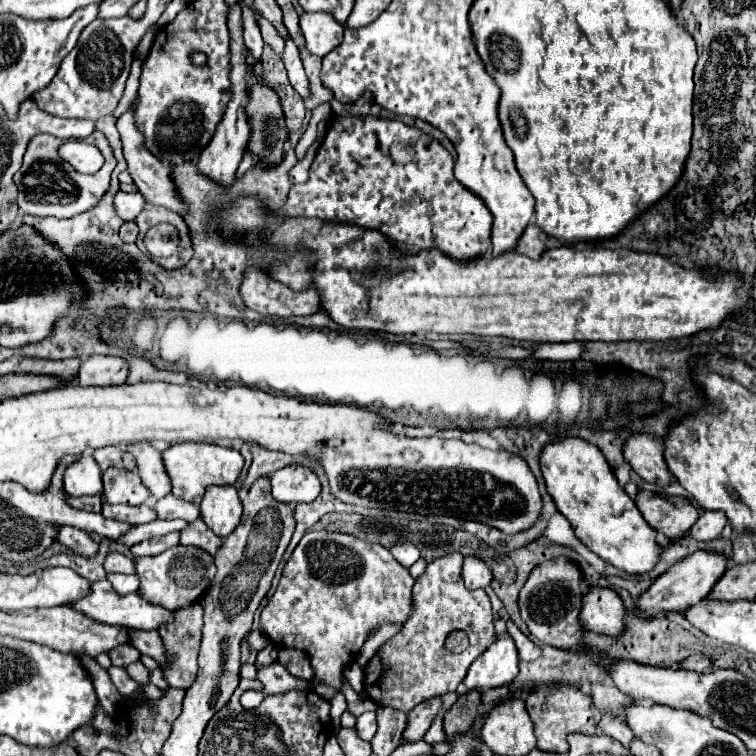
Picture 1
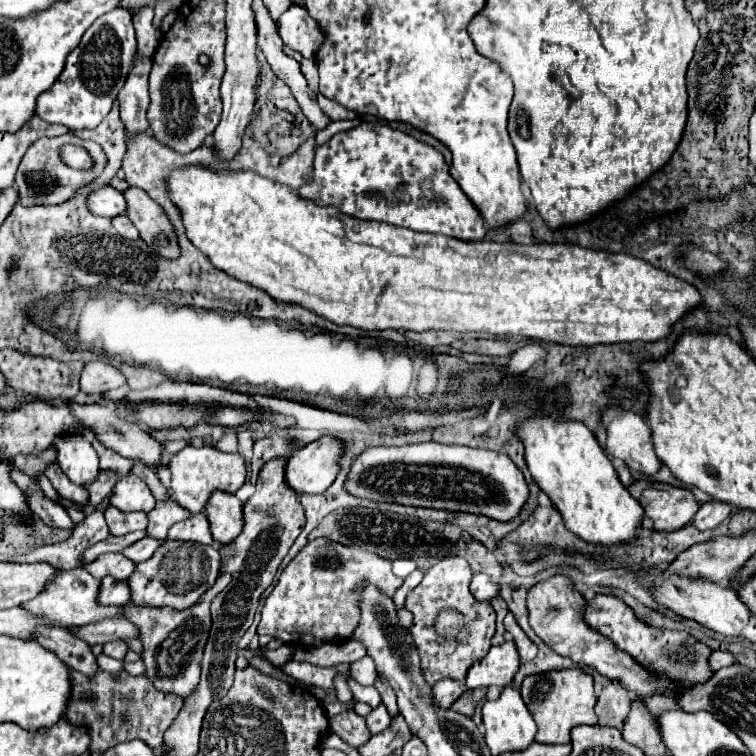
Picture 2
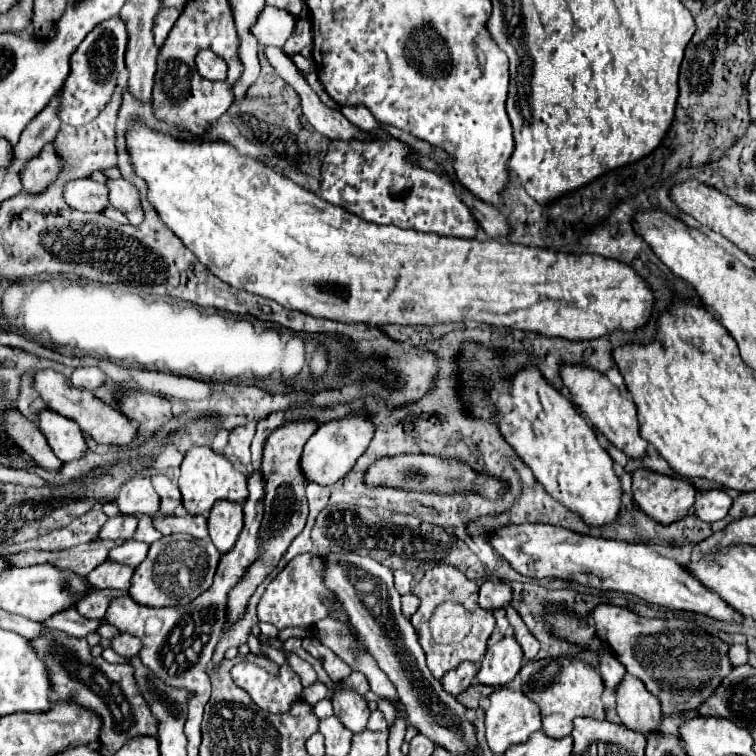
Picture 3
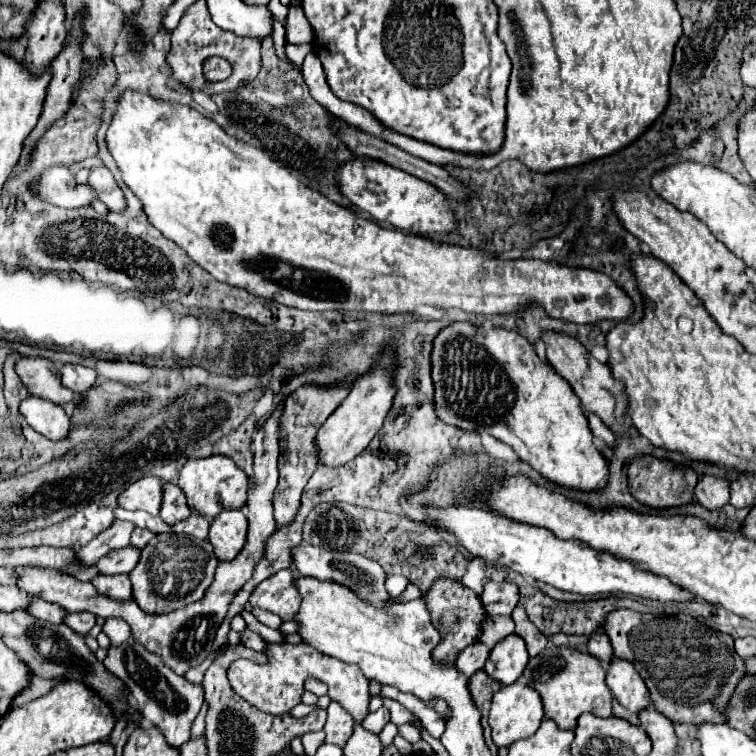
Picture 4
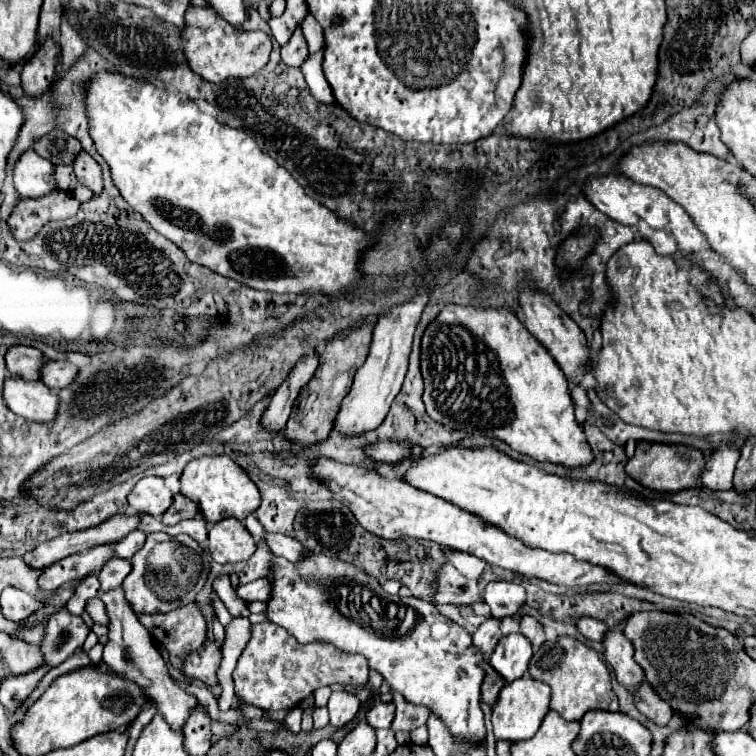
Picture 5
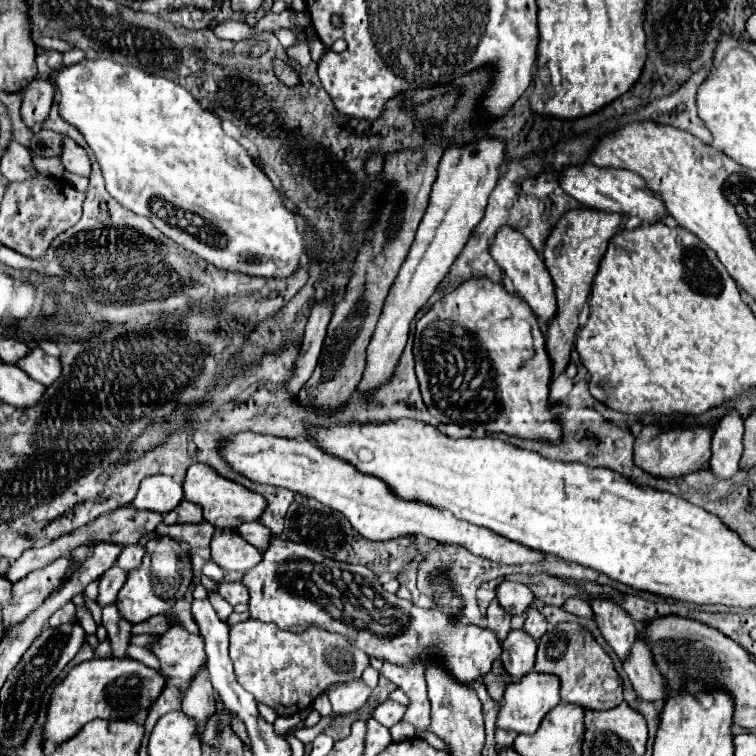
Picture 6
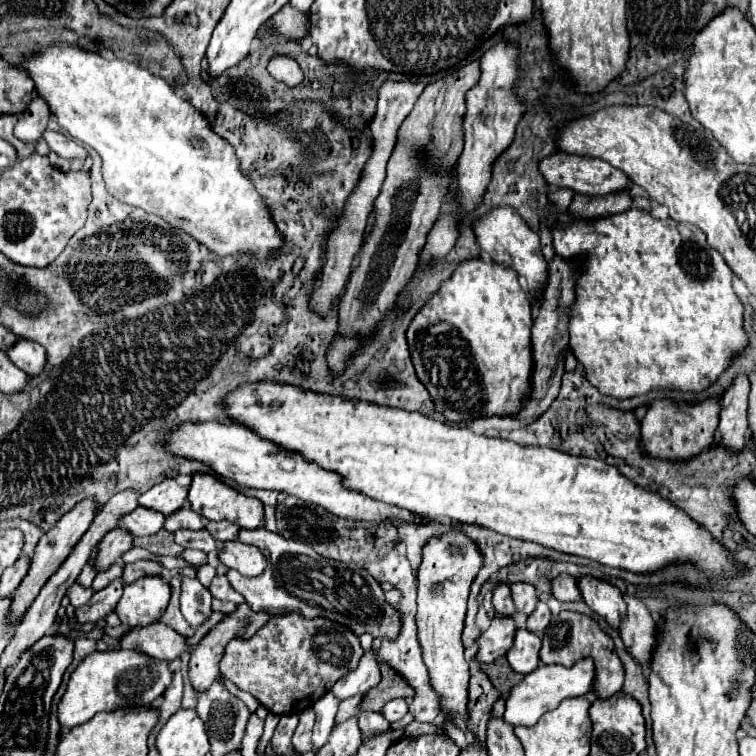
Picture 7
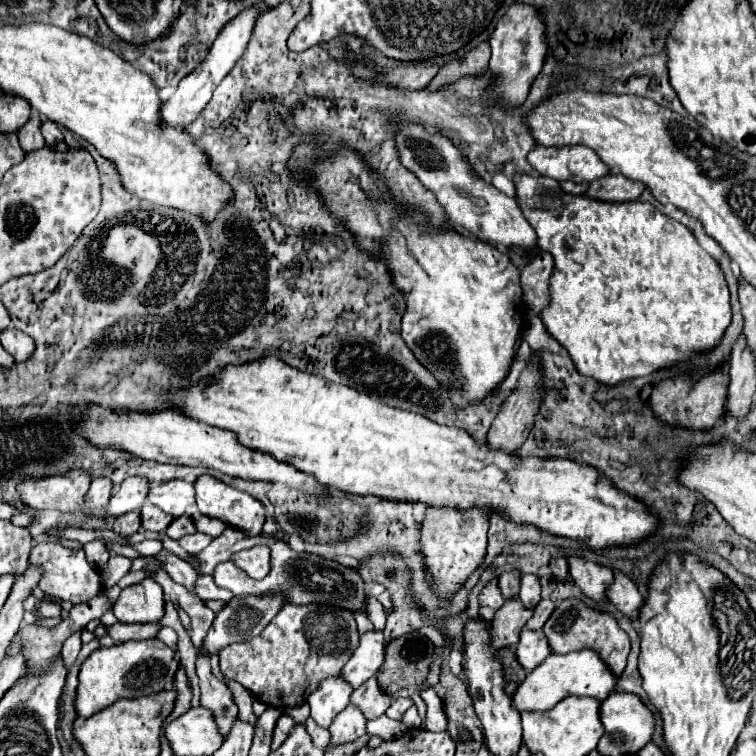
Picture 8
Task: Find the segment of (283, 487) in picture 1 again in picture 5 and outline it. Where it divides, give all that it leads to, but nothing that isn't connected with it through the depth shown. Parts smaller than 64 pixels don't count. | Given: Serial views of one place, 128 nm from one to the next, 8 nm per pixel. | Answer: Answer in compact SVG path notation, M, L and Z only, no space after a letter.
M416 296L410 304L392 308L390 316L378 320L374 334L372 334L370 354L368 354L364 366L356 372L352 390L342 400L340 410L336 414L336 420L334 420L336 432L340 432L344 436L360 436L368 430L378 428L384 422L384 418L386 418L386 414L388 414L388 410L390 410L390 406L392 406L394 398L398 396L400 386L404 382L404 376L408 370L412 336L414 336L416 324L420 320L420 314L422 314L426 302L428 302L428 296Z

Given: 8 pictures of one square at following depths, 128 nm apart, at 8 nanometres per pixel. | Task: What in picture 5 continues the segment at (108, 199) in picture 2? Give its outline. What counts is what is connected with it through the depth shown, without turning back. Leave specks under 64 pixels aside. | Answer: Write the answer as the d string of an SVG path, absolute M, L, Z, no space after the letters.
M34 150L20 156L14 168L14 186L22 198L42 198L58 190L54 178L54 164Z

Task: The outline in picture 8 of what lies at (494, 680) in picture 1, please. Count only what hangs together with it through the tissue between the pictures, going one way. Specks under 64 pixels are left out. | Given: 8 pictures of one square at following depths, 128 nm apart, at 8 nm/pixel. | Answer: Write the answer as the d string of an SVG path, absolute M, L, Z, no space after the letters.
M526 628L520 632L520 642L516 646L516 660L526 672L532 672L550 654L552 650L542 632L532 632Z

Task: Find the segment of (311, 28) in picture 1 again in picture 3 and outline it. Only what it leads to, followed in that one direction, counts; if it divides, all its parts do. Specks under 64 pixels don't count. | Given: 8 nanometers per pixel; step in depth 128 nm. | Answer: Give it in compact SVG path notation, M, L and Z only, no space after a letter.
M266 6L254 26L254 32L262 46L282 48L284 42L294 34L296 22L298 22L298 16L290 14L288 10Z

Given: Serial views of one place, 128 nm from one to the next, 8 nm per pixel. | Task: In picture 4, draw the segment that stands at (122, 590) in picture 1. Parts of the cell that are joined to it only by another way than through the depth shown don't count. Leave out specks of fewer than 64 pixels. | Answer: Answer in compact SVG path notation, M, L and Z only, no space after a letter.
M76 612L76 614L68 614L68 622L66 622L72 630L78 630L78 634L86 636L90 632L90 628L96 624L96 616L92 612Z

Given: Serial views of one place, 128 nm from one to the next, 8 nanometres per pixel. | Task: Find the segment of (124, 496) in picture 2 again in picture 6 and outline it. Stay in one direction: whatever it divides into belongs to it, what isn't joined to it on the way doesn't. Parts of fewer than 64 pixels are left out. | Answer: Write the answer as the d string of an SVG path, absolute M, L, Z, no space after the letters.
M148 476L142 480L136 498L132 500L134 508L152 510L158 514L166 514L174 510L184 498L182 486L174 482L170 476Z

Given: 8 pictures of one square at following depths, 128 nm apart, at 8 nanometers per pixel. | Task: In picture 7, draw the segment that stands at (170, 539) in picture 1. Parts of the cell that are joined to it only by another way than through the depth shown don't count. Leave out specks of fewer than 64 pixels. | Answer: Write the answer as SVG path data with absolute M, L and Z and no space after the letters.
M116 578L104 590L94 592L88 606L84 606L84 610L76 610L76 620L78 622L96 622L96 620L104 618L106 614L114 612L116 604L120 600L122 588L124 588L122 578Z

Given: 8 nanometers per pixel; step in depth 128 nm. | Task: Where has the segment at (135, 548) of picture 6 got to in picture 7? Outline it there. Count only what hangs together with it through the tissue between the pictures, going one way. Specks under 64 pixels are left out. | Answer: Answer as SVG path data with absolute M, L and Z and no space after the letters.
M136 560L136 562L130 562L130 564L124 564L124 572L122 572L122 580L124 584L128 582L134 582L136 578L140 576L148 576L148 574L164 574L164 578L170 580L170 574L166 568L162 568L158 562L152 562L152 560Z

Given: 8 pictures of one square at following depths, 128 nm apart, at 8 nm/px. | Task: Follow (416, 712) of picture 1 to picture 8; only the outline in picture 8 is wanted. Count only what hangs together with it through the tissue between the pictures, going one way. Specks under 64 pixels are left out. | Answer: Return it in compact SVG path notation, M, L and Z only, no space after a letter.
M504 572L498 578L498 586L504 600L512 600L518 596L520 590L520 574L518 572Z

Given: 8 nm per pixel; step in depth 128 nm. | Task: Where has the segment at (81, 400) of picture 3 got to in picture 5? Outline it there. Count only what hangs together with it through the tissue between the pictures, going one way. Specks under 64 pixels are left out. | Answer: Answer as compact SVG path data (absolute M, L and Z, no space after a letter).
M12 346L6 352L6 366L12 376L20 376L26 382L40 380L42 368L48 364L48 358L38 350L30 346Z

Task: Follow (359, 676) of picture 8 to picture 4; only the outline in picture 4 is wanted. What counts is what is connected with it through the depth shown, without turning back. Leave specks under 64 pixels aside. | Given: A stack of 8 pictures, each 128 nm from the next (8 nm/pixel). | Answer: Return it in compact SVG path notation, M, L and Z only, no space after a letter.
M330 702L328 720L326 720L326 726L324 726L326 742L344 748L348 738L352 736L352 730L354 730L352 716L338 702Z

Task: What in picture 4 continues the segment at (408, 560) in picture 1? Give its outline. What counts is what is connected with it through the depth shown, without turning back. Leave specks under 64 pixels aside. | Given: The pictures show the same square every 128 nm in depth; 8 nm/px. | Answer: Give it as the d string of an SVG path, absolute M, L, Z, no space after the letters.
M394 574L394 576L388 576L388 592L394 596L394 598L398 598L404 590L406 590L406 586L408 586L410 582L408 582L408 578L406 576L402 576L402 574Z

